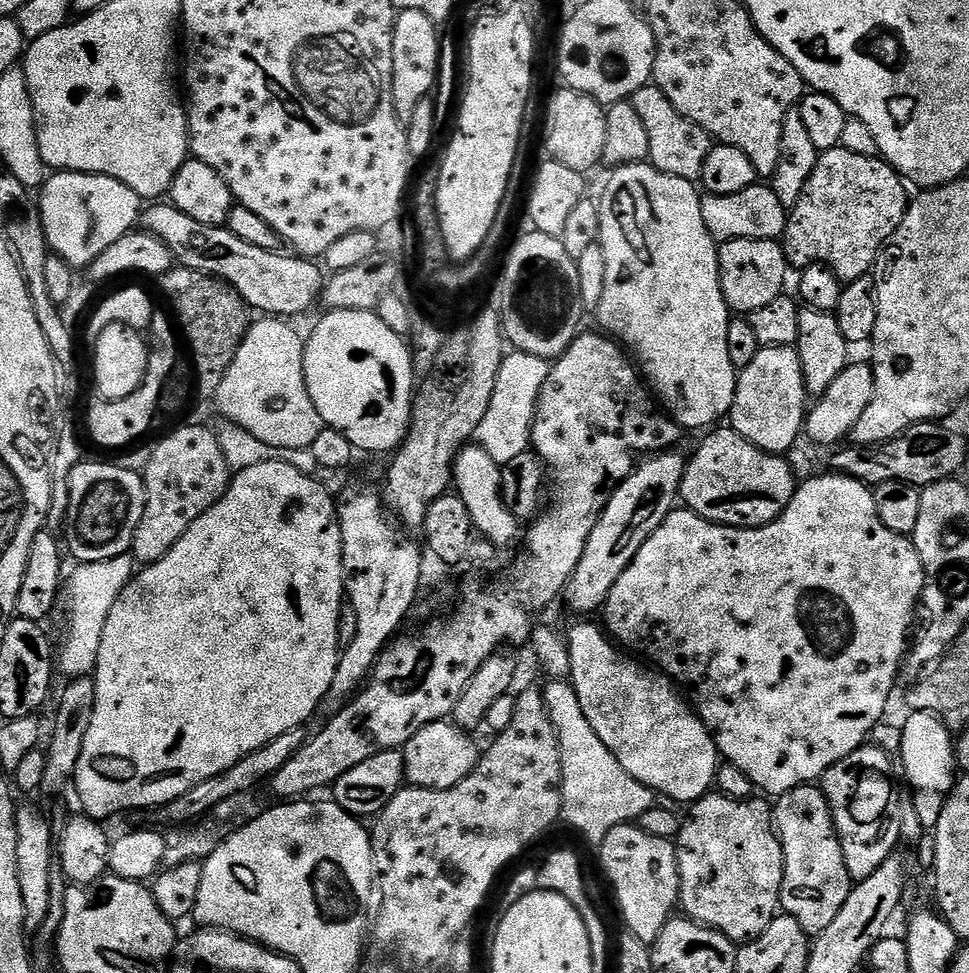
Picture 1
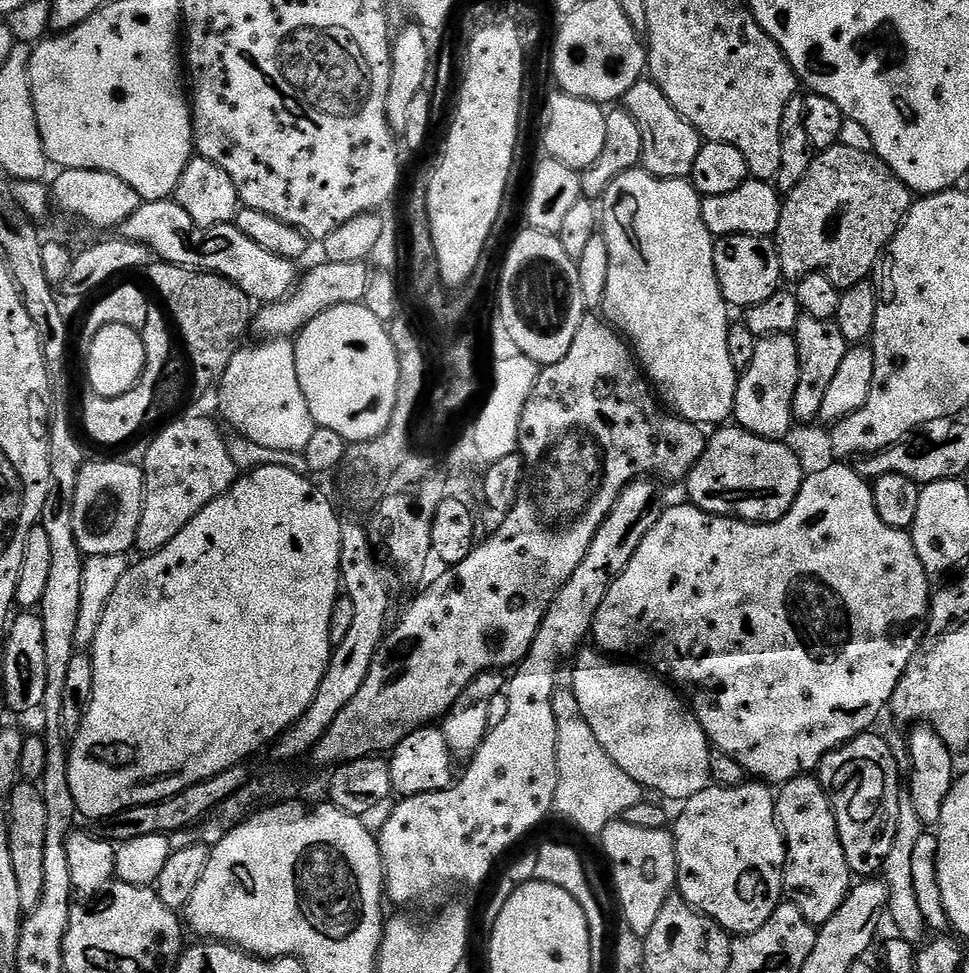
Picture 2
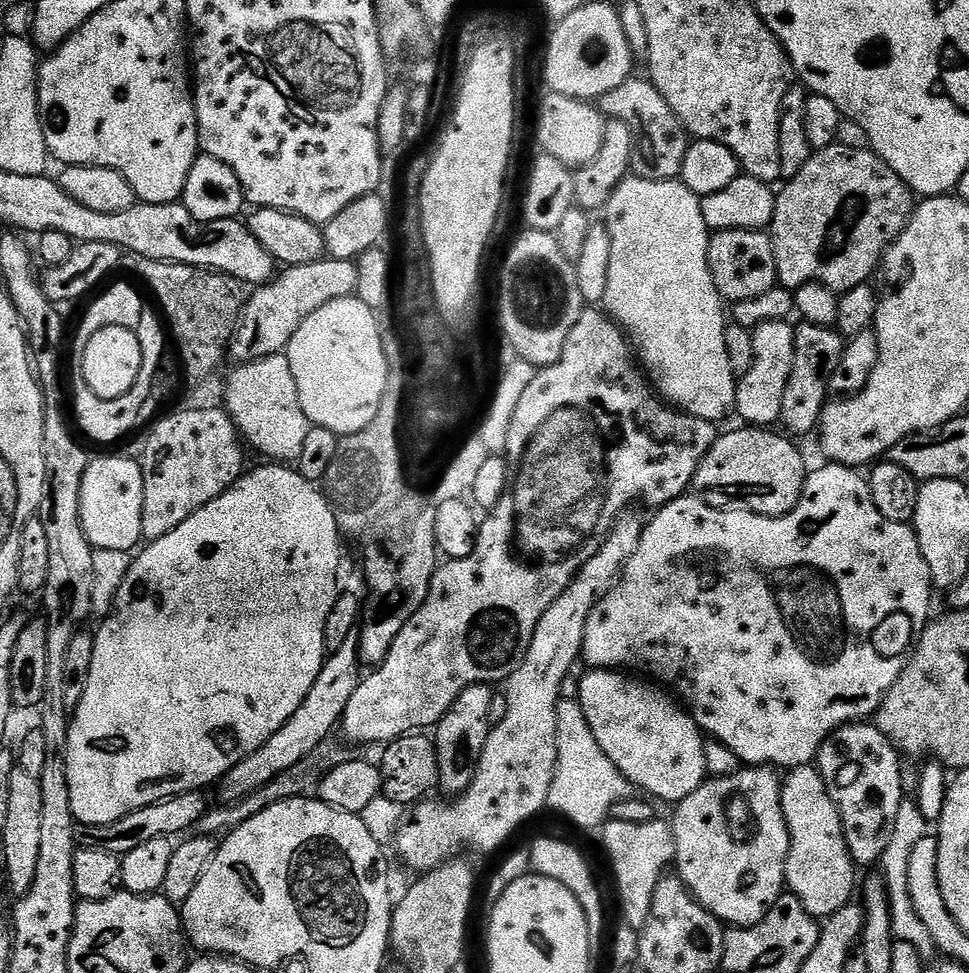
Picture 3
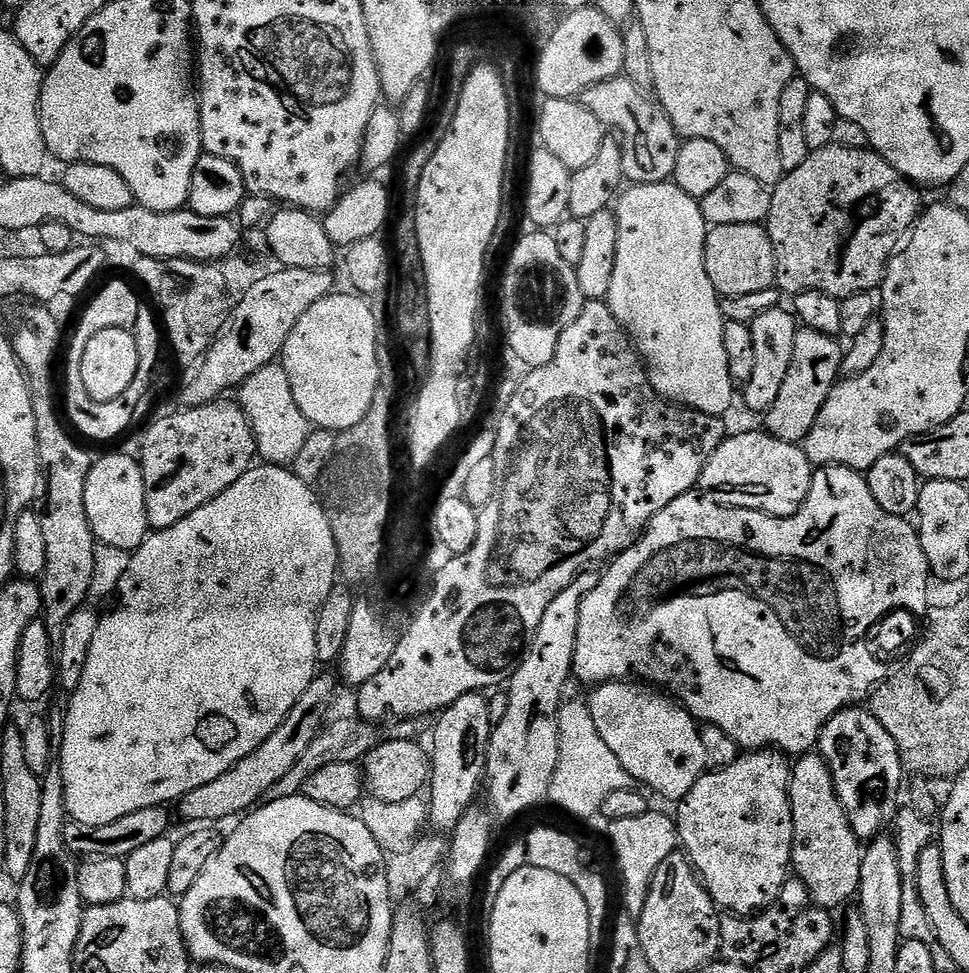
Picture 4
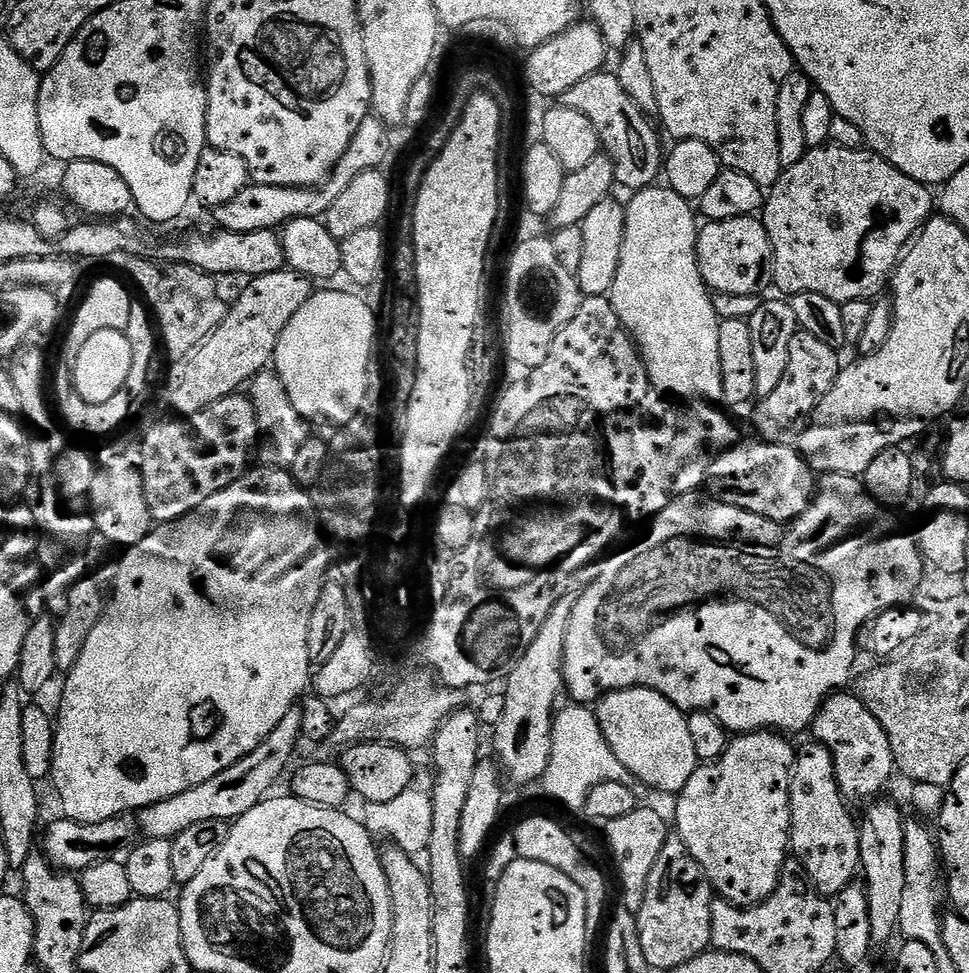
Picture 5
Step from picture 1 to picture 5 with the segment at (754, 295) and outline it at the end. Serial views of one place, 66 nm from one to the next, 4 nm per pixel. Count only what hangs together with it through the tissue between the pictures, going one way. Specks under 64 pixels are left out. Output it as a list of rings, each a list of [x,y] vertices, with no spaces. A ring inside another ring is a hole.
[[[756,216],[707,221],[696,233],[696,257],[698,258],[698,270],[713,293],[760,296],[763,293],[763,288],[767,284],[769,287],[774,280],[772,274],[772,243],[766,234],[763,219]]]

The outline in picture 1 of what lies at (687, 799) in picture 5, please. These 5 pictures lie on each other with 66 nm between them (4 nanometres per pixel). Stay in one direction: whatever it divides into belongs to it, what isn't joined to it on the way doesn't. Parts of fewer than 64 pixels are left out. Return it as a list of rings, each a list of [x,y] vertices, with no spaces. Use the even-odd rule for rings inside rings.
[[[703,796],[691,805],[692,813],[683,817],[678,837],[683,915],[707,928],[717,928],[734,942],[758,939],[780,908],[784,855],[772,823],[772,808],[756,799]]]

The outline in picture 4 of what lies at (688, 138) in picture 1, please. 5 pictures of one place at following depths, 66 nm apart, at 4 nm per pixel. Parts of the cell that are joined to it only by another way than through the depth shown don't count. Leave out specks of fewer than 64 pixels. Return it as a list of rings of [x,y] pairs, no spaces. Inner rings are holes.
[[[622,74],[610,78],[606,82],[598,82],[590,86],[578,97],[581,104],[602,122],[609,133],[615,134],[620,142],[622,150],[622,170],[625,181],[629,185],[638,184],[663,184],[672,180],[674,174],[674,162],[678,162],[678,150],[682,143],[682,137],[674,130],[674,122],[662,110],[662,106],[657,104],[655,99],[645,89],[634,86]]]

